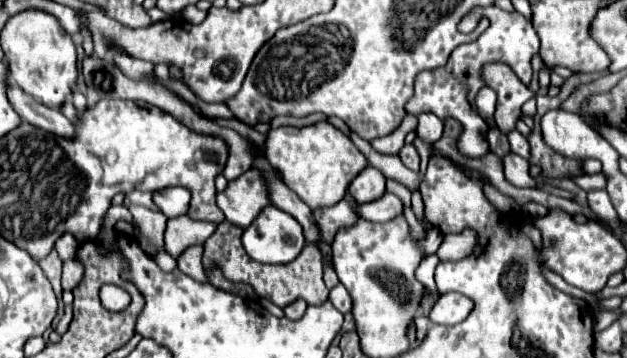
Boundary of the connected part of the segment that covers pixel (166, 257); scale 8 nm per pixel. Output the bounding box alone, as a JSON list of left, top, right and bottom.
[155,252,177,272]

